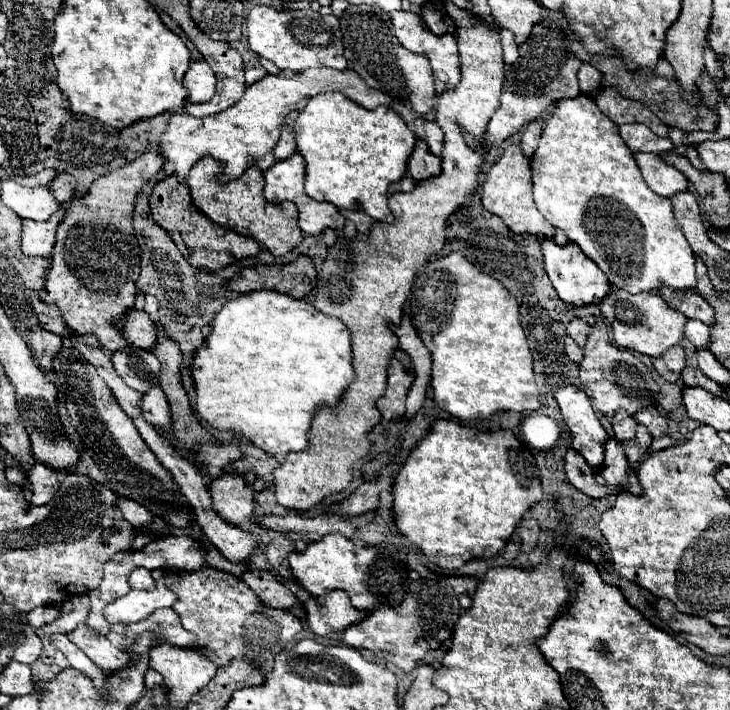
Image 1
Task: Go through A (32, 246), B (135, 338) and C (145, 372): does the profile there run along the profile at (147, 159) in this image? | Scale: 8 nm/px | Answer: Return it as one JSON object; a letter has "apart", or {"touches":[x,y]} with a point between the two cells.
{"A":{"touches":[55,232]},"B":{"touches":[122,335]},"C":{"touches":[118,348]}}

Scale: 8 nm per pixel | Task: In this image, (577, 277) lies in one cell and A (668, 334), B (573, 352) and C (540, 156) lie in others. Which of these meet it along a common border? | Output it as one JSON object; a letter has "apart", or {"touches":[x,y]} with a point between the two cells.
{"A":{"touches":[606,296]},"B":"apart","C":{"touches":[592,260]}}

